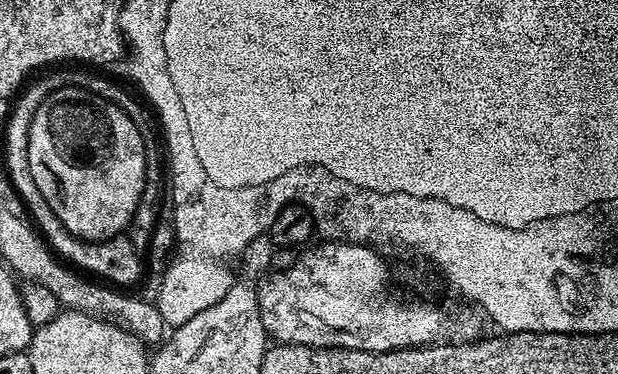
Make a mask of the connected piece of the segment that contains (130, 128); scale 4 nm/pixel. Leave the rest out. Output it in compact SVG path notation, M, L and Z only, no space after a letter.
M63 84L59 90L51 89L36 108L28 128L28 164L32 180L36 180L40 196L48 200L48 208L56 212L60 224L84 242L104 242L119 237L129 227L144 192L147 153L137 124L115 102L83 90L81 86Z

